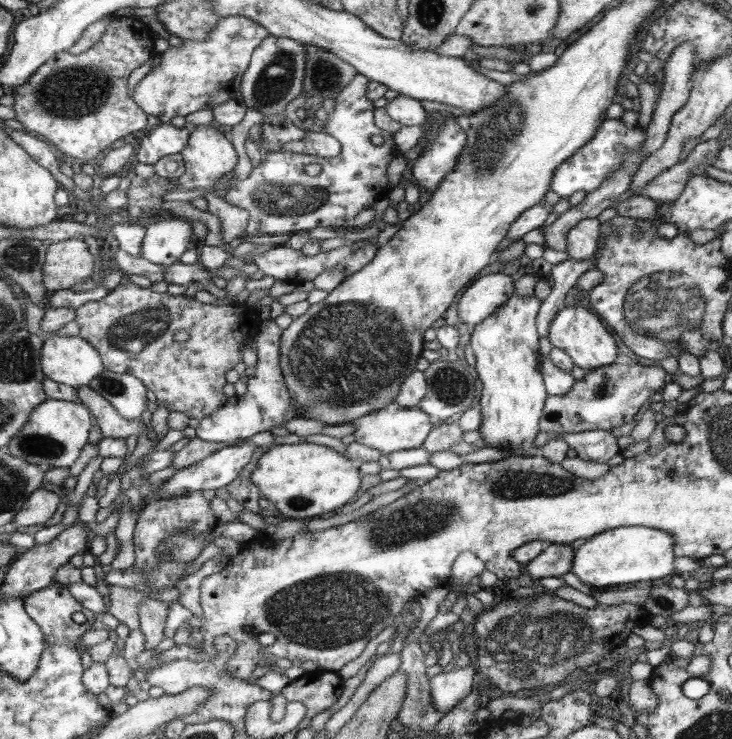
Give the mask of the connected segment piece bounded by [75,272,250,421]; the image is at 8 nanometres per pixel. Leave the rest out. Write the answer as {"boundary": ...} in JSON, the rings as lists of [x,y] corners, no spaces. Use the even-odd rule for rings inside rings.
{"boundary":[[[126,272],[122,273],[123,275],[120,284],[112,289],[103,299],[86,302],[86,304],[83,304],[83,306],[80,306],[75,310],[75,321],[80,327],[80,338],[85,338],[91,345],[93,345],[94,348],[97,348],[97,351],[101,353],[101,358],[104,361],[106,369],[119,373],[133,374],[136,378],[142,380],[147,388],[152,390],[156,395],[157,404],[159,406],[165,406],[169,411],[183,412],[186,416],[189,416],[189,418],[196,418],[199,421],[212,415],[214,411],[219,410],[220,406],[227,401],[226,396],[224,396],[224,392],[222,392],[222,388],[224,388],[224,384],[226,384],[226,372],[228,372],[228,370],[232,370],[234,366],[236,366],[236,362],[238,362],[238,360],[242,360],[242,346],[246,344],[246,340],[248,340],[248,332],[250,332],[248,322],[240,322],[240,324],[238,324],[238,328],[234,330],[234,304],[227,306],[215,306],[213,304],[198,302],[194,297],[188,297],[185,294],[174,296],[167,292],[152,292],[150,287],[144,290],[143,287],[140,288],[140,286],[136,286],[136,284],[130,280],[130,276],[126,274]],[[180,330],[184,330],[190,334],[188,340],[178,342],[174,339],[174,334]]]}

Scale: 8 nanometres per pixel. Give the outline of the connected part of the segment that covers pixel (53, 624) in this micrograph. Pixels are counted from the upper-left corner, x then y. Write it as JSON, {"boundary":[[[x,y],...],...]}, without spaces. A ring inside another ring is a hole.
{"boundary":[[[56,580],[54,584],[43,588],[41,591],[34,591],[33,594],[24,597],[23,600],[26,612],[33,617],[33,620],[40,625],[41,631],[45,633],[45,643],[47,645],[66,644],[77,648],[79,652],[89,650],[90,646],[80,643],[79,640],[86,630],[92,629],[92,623],[96,620],[97,614],[88,610],[88,608],[84,608],[81,601],[78,601],[69,591],[67,585],[60,584]],[[74,612],[83,612],[86,621],[82,624],[75,622],[72,619]]]}

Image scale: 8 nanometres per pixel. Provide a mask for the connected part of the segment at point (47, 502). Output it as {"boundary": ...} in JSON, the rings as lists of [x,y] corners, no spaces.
{"boundary":[[[42,487],[31,494],[22,510],[13,518],[17,526],[36,526],[44,524],[58,510],[60,495]]]}

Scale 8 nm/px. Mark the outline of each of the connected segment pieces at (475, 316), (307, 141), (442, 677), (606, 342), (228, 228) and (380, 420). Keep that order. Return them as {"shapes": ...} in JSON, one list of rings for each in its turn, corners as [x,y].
{"shapes":[[[[504,272],[486,274],[462,292],[458,300],[458,317],[472,329],[489,319],[514,294],[516,286],[510,275]]],[[[309,130],[304,139],[286,143],[280,147],[284,152],[302,152],[319,159],[333,159],[342,152],[341,141],[326,132]]],[[[474,668],[441,672],[429,678],[432,705],[444,715],[466,699],[474,688]]],[[[564,306],[549,329],[548,340],[552,347],[560,348],[570,355],[574,364],[586,372],[614,364],[616,354],[620,351],[617,345],[618,338],[612,336],[602,320],[580,306]]],[[[206,187],[206,190],[204,198],[208,201],[207,212],[216,215],[220,219],[222,241],[230,243],[234,239],[239,238],[242,232],[245,232],[248,225],[248,212],[225,202],[223,198],[219,198],[218,195],[213,194],[212,188]]],[[[395,401],[376,412],[360,416],[360,418],[352,420],[350,423],[356,428],[353,432],[356,441],[370,448],[380,450],[384,456],[396,451],[422,447],[425,440],[429,438],[430,431],[434,428],[430,424],[429,413],[424,409],[420,409],[419,407],[402,408]]]]}

